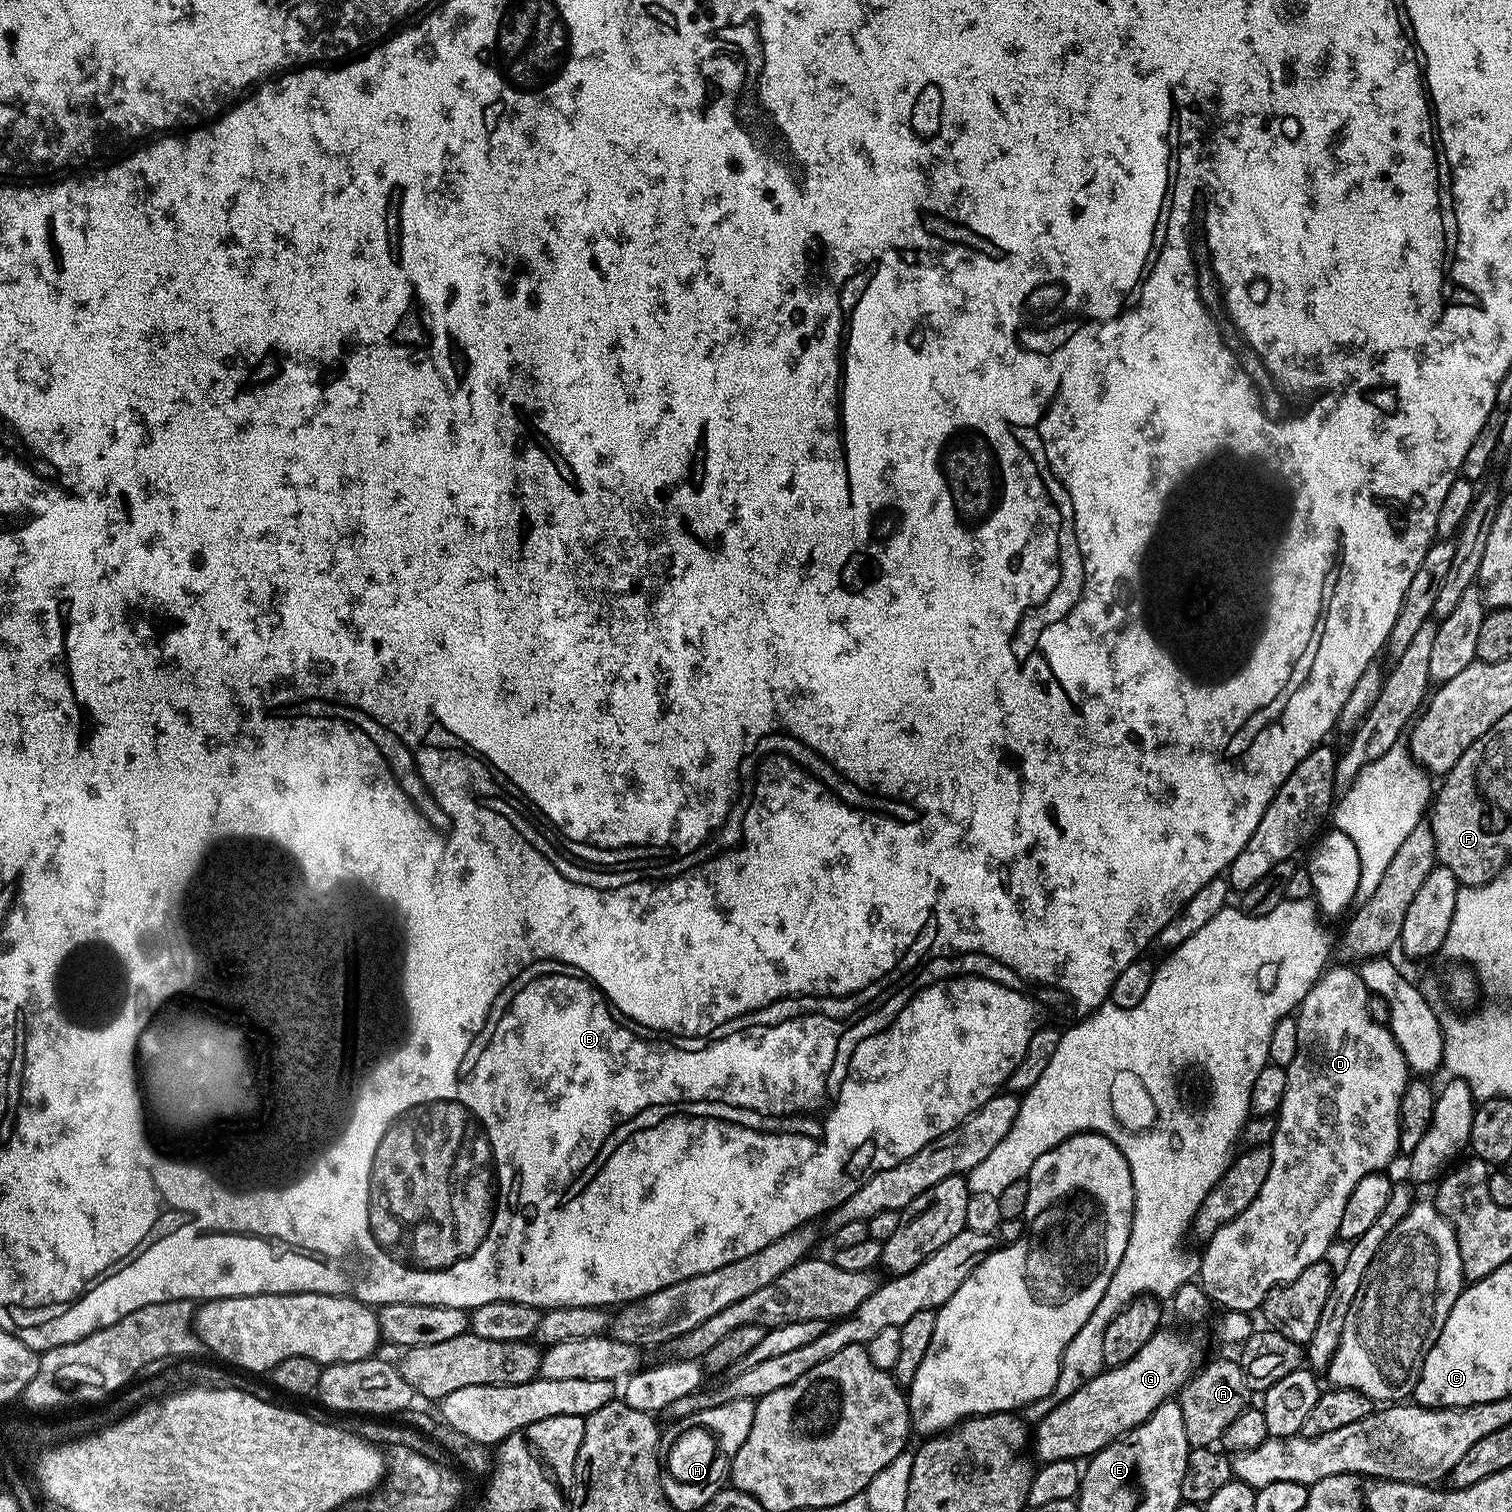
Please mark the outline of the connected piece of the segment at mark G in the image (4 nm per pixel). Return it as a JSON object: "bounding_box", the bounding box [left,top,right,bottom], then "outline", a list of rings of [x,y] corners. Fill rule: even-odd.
{"bounding_box":[1034,1330,1197,1464],"outline":[[[1167,1330],[1155,1332],[1150,1342],[1146,1342],[1146,1346],[1142,1346],[1142,1350],[1138,1350],[1138,1354],[1130,1358],[1130,1362],[1117,1364],[1099,1372],[1096,1377],[1086,1382],[1086,1386],[1082,1386],[1082,1390],[1074,1390],[1074,1394],[1070,1394],[1066,1402],[1054,1406],[1054,1410],[1050,1410],[1046,1418],[1038,1421],[1034,1428],[1034,1452],[1036,1448],[1037,1456],[1035,1459],[1049,1464],[1055,1460],[1079,1461],[1080,1456],[1084,1456],[1083,1458],[1095,1456],[1107,1444],[1134,1430],[1142,1422],[1146,1422],[1146,1418],[1150,1418],[1154,1410],[1158,1410],[1158,1406],[1173,1399],[1197,1368],[1196,1348],[1186,1337]]]}

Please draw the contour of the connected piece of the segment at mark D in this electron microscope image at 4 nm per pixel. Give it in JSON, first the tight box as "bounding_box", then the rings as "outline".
{"bounding_box":[1198,966,1410,1313],"outline":[[[1332,966],[1313,984],[1310,994],[1306,994],[1306,998],[1295,1013],[1298,1026],[1298,1054],[1294,1054],[1294,1062],[1290,1062],[1287,1066],[1286,1094],[1280,1103],[1280,1111],[1276,1116],[1277,1130],[1270,1143],[1272,1149],[1270,1174],[1266,1174],[1266,1182],[1262,1182],[1262,1190],[1258,1190],[1258,1198],[1254,1198],[1254,1202],[1250,1202],[1250,1206],[1246,1206],[1242,1214],[1223,1224],[1206,1241],[1203,1245],[1204,1253],[1201,1251],[1198,1256],[1200,1262],[1198,1283],[1208,1295],[1209,1301],[1213,1305],[1221,1304],[1221,1309],[1230,1312],[1255,1313],[1255,1308],[1257,1311],[1263,1305],[1266,1294],[1270,1294],[1272,1288],[1289,1284],[1291,1280],[1298,1278],[1298,1274],[1302,1274],[1302,1270],[1306,1270],[1306,1266],[1325,1259],[1329,1255],[1327,1252],[1332,1239],[1334,1241],[1337,1239],[1342,1222],[1342,1210],[1346,1210],[1346,1202],[1354,1191],[1354,1186],[1358,1186],[1358,1182],[1362,1182],[1366,1174],[1384,1172],[1387,1164],[1400,1152],[1400,1107],[1404,1092],[1410,1083],[1410,1069],[1402,1050],[1396,1044],[1396,1039],[1392,1037],[1391,1028],[1379,1024],[1371,1017],[1368,1009],[1369,995],[1368,988],[1362,982],[1360,973],[1355,967]]]}

